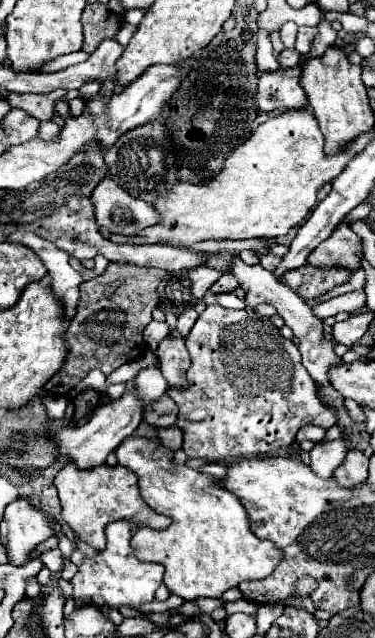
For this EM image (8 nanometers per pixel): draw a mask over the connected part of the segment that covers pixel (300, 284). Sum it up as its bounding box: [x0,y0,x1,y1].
[282,266,352,300]

